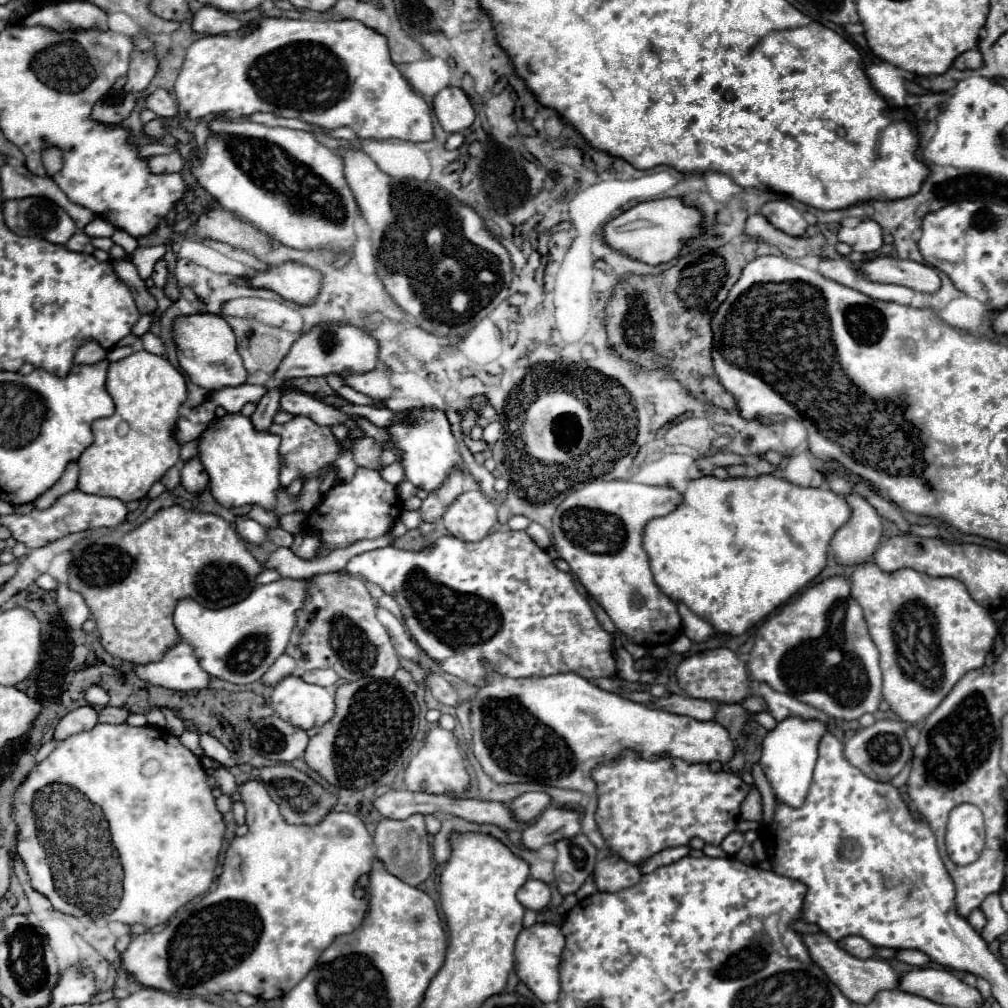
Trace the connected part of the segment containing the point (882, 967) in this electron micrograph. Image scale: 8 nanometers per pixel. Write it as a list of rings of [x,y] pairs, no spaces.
[[[805,933],[803,941],[811,953],[811,959],[827,973],[827,977],[839,985],[841,993],[851,999],[857,1005],[867,1005],[873,1001],[873,997],[879,991],[893,991],[899,987],[901,983],[901,975],[885,961],[885,959],[857,959],[851,957],[847,951],[839,949],[839,945],[835,941],[831,941],[825,933]]]

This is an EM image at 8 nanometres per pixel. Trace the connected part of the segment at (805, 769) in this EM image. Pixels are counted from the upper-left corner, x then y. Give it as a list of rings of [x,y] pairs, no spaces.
[[[785,717],[775,725],[775,729],[767,731],[761,749],[761,767],[767,781],[773,787],[773,793],[779,801],[799,807],[803,805],[807,791],[811,787],[813,769],[819,755],[819,741],[827,733],[827,725],[819,719],[803,719],[803,717]]]

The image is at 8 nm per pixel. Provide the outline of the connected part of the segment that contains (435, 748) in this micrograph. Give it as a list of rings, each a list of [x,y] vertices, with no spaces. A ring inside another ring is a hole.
[[[433,727],[427,731],[427,743],[411,759],[405,771],[405,783],[409,791],[425,793],[463,793],[469,787],[469,773],[463,763],[463,753],[455,741],[455,735],[443,727]]]

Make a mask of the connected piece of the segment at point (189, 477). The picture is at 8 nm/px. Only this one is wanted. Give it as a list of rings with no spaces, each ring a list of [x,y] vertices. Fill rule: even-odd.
[[[197,457],[185,461],[185,465],[181,469],[181,485],[191,493],[201,493],[207,489],[209,477]]]

